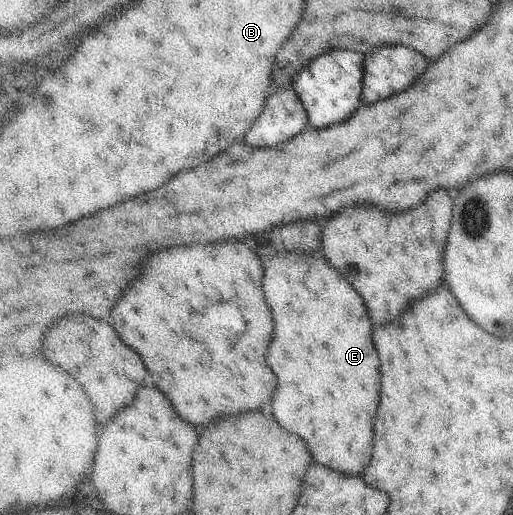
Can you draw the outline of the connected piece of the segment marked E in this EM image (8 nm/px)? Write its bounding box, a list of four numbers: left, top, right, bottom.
[266,253,382,475]

